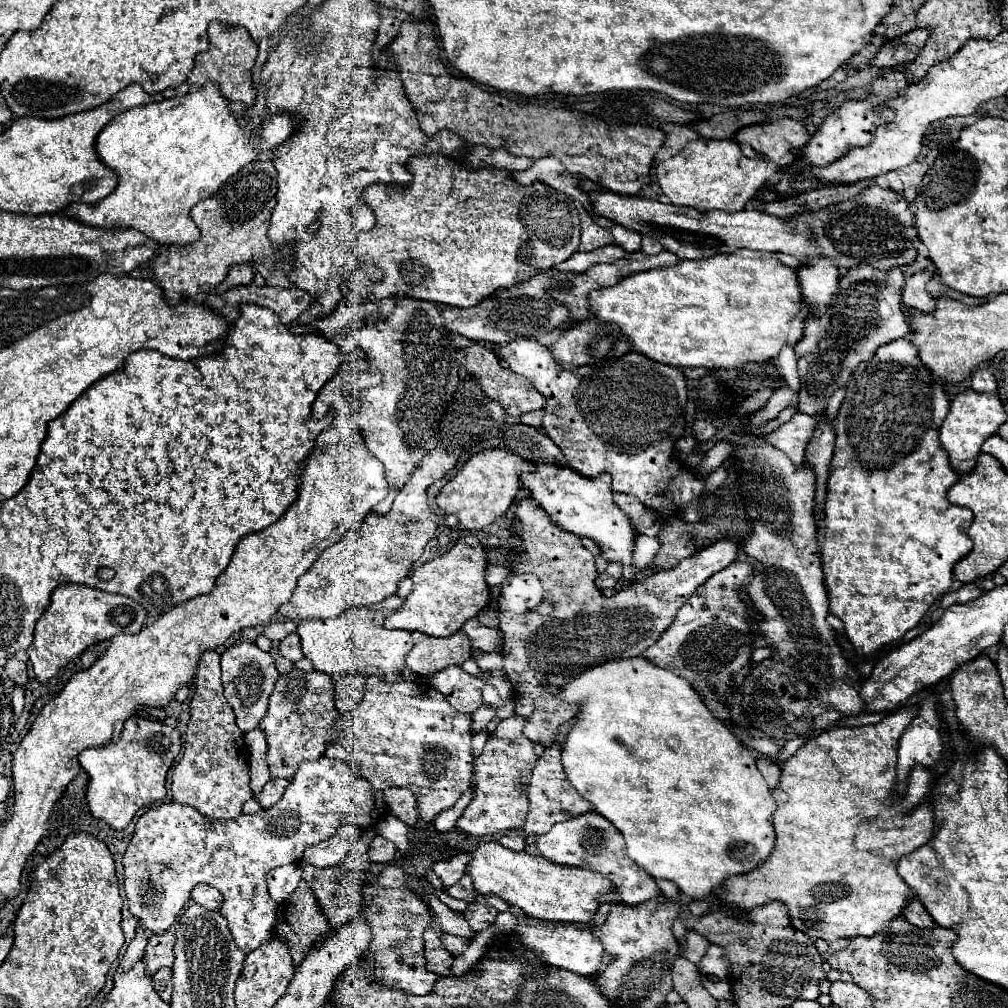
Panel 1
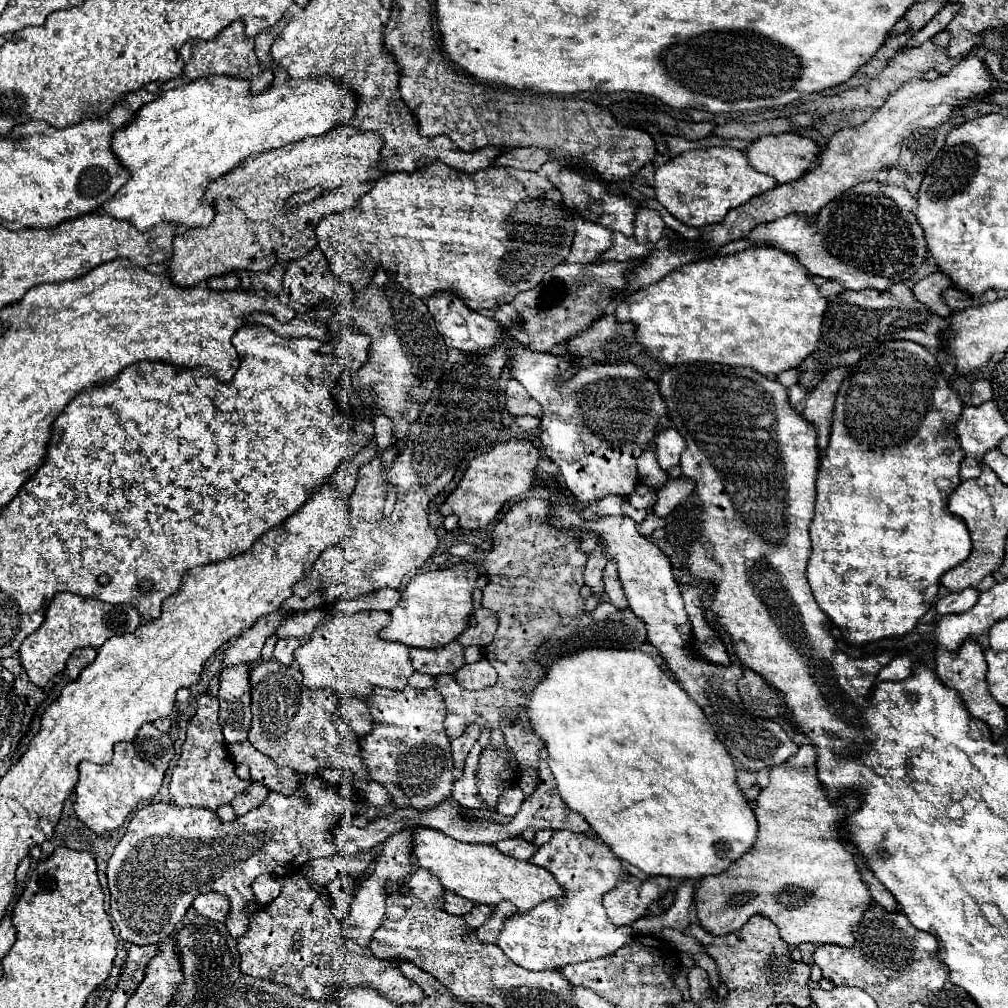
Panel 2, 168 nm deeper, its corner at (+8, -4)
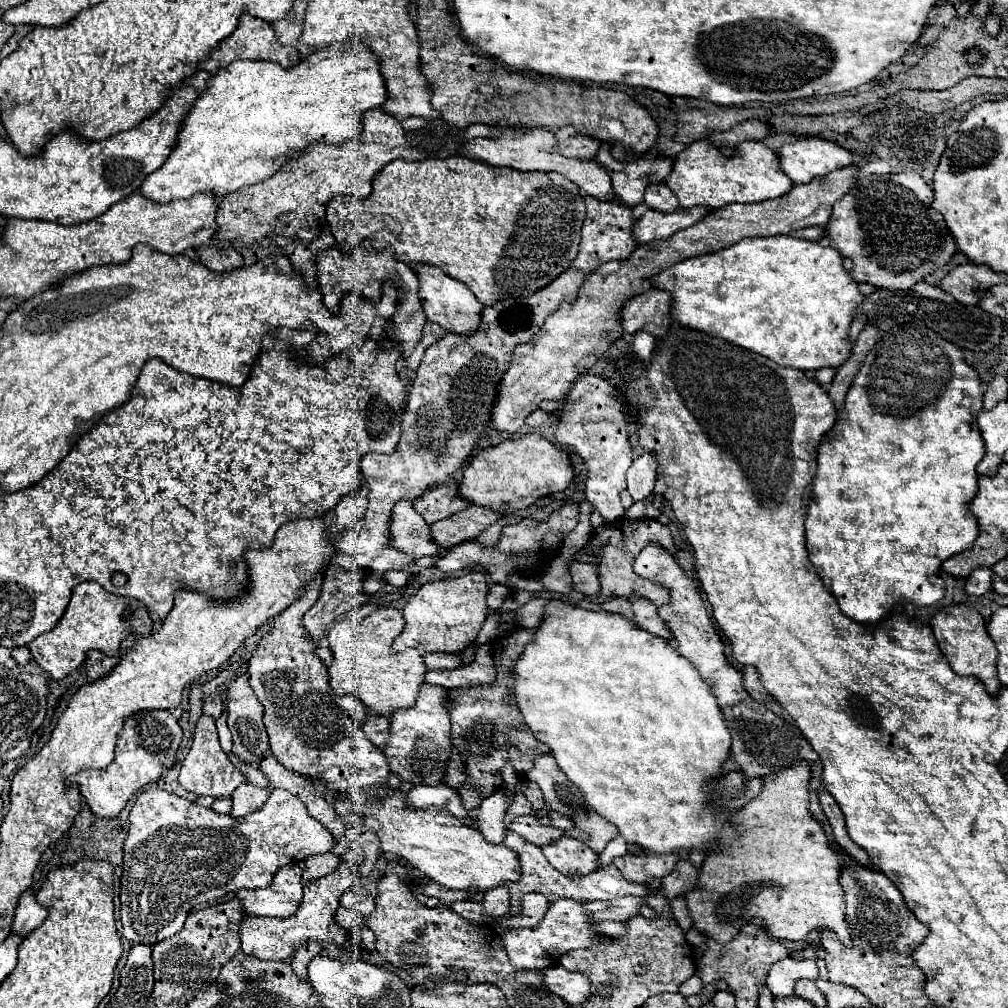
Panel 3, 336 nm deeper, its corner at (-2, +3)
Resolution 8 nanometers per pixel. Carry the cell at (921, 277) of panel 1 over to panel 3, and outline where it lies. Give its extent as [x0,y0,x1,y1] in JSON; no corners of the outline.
[939,263,1005,305]

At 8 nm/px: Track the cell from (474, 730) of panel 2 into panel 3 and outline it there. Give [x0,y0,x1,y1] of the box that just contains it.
[443,755,465,789]

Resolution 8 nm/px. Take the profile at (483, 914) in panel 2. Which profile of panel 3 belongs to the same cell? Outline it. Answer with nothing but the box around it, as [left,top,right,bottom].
[483,887,509,917]

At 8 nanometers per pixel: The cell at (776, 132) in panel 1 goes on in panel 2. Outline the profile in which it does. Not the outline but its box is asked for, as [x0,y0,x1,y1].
[745,132,819,184]

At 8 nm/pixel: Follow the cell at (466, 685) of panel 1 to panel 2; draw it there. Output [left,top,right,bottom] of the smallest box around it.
[435,498,647,768]

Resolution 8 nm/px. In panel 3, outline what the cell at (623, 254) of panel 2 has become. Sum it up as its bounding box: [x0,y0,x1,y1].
[635,207,707,243]

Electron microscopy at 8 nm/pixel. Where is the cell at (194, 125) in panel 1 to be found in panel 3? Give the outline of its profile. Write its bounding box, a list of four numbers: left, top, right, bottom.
[141,39,387,203]

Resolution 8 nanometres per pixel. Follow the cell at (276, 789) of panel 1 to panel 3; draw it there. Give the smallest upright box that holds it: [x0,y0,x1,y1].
[229,783,269,819]

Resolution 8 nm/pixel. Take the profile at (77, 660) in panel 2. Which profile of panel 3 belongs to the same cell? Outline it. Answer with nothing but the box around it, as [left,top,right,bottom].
[85,651,119,681]

